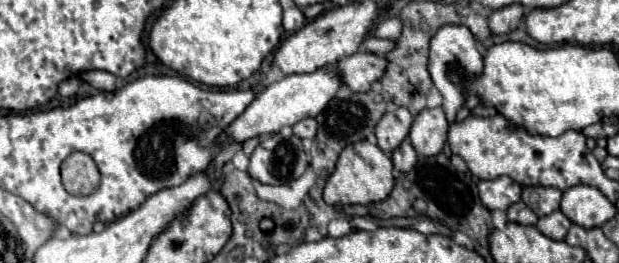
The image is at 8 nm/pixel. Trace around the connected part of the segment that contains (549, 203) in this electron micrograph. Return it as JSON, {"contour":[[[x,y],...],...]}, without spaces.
{"contour":[[[526,186],[522,188],[521,199],[541,218],[549,212],[555,212],[561,202],[561,190],[543,188],[543,186]]]}

